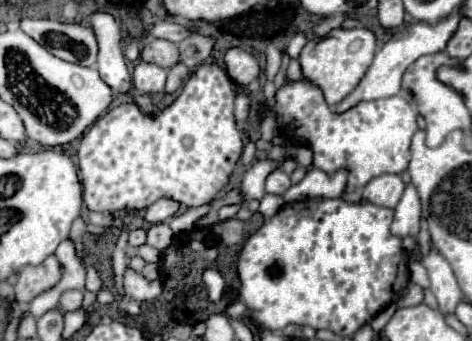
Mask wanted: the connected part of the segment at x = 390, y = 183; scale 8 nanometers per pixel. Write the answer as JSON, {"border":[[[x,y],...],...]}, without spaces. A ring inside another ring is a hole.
{"border":[[[379,175],[363,187],[363,199],[373,205],[395,209],[403,195],[403,189],[405,185],[399,175]]]}

